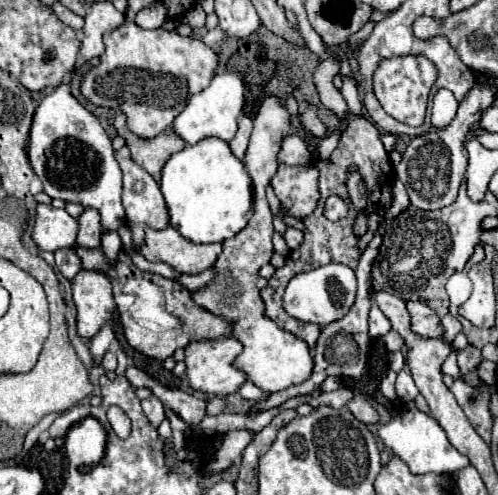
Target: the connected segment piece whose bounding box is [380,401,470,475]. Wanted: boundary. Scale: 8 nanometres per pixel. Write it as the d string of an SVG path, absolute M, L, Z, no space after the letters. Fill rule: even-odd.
M414 401L408 403L406 407L408 409L402 413L402 417L396 417L390 423L380 425L380 437L382 437L384 445L410 467L412 473L418 473L418 475L422 475L422 473L456 473L470 463L462 453L458 453L450 445L444 429L438 425L438 421L432 415L420 411Z

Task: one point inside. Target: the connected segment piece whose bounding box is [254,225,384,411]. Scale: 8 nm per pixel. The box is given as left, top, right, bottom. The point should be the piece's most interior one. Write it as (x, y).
(341, 349)

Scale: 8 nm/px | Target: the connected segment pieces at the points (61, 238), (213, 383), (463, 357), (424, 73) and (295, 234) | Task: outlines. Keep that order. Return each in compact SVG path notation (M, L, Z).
M40 203L34 221L34 243L44 251L56 251L62 247L72 247L78 235L78 219L74 219L66 209L56 209L52 205Z
M220 337L212 341L194 341L190 343L184 353L186 353L186 373L190 377L192 389L198 389L208 395L230 395L236 393L242 383L248 379L246 373L234 369L234 359L242 351L242 343L236 337Z
M466 347L464 351L458 351L458 367L460 367L460 377L464 379L470 371L474 371L482 361L482 355L480 355L480 349L476 347Z
M392 57L386 61L380 61L378 69L372 77L372 89L376 99L380 101L382 109L392 115L396 121L418 127L424 121L426 105L430 89L434 87L434 81L438 79L438 69L434 69L434 63L426 57Z
M288 227L288 229L286 229L286 233L284 233L284 239L286 239L286 243L288 243L288 247L290 247L290 249L298 249L298 247L300 247L300 243L302 243L302 239L304 239L304 233L302 233L300 229Z

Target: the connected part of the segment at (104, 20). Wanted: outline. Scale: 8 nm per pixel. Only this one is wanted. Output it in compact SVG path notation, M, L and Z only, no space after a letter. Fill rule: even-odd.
M96 1L90 11L86 13L86 25L84 25L84 39L82 39L82 47L78 53L78 61L74 69L80 69L86 61L90 61L96 55L104 53L104 43L102 43L102 35L110 29L116 29L118 25L122 25L124 15L116 11L116 7L110 1Z

